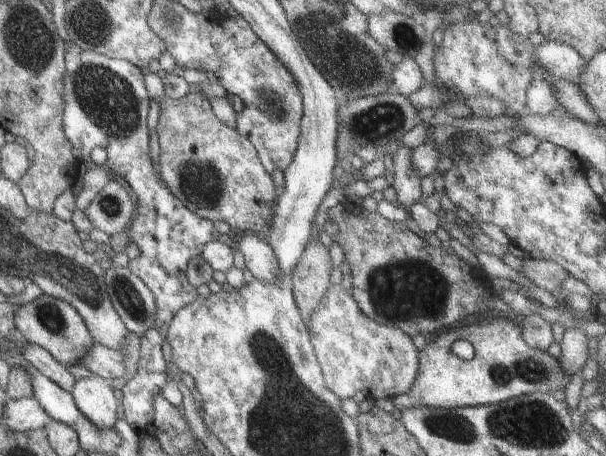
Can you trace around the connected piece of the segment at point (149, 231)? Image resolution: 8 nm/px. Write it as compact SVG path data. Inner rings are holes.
M66 41L66 51L64 54L65 78L63 78L63 112L61 112L61 128L65 138L69 141L73 151L78 157L78 161L89 161L89 153L95 146L103 148L106 160L102 166L114 172L127 182L133 190L137 199L135 216L131 218L129 226L125 229L125 234L133 242L140 254L129 261L128 268L135 276L145 283L147 290L153 293L153 304L155 304L155 318L153 326L139 336L139 356L137 360L137 372L135 376L125 380L121 388L122 397L119 400L123 420L135 431L148 431L153 422L153 396L160 394L161 388L165 386L165 362L161 346L165 342L166 330L171 318L175 316L177 310L188 305L198 294L195 287L187 282L185 270L191 258L200 254L202 246L210 240L215 240L219 232L215 230L210 220L199 218L196 214L189 212L169 190L163 185L158 176L158 172L153 172L153 162L149 160L149 146L147 126L145 123L149 96L145 90L142 79L142 72L136 66L123 59L112 59L108 56L93 51L81 50L73 42Z

